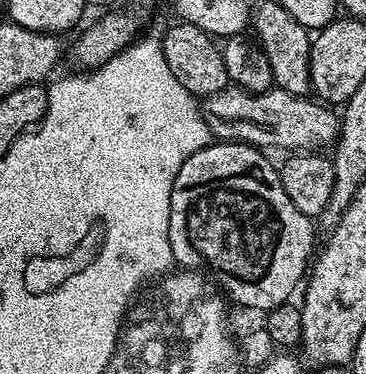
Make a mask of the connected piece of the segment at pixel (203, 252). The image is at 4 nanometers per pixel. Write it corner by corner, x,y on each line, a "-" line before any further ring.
215,140
212,141
211,145
193,152
193,156
189,156
189,160
185,160
185,164
181,164
181,172
177,172
177,176
173,180
171,211
169,212
169,244
171,245
172,259
180,267
199,272
204,269
204,262
205,265
212,266
217,273
228,274
231,278
221,282
221,290
235,306
248,306
249,308
257,308
268,312
276,306
286,303
292,297
290,294
295,289
297,289
296,291
300,289
301,283
308,273
309,263
313,258
311,249
315,246
315,230
311,227
311,224
313,224
312,219
299,212
296,205
290,200
289,193
282,186
280,171
277,169
276,164
274,166
263,154
266,153
260,147
248,146
245,142
234,140

